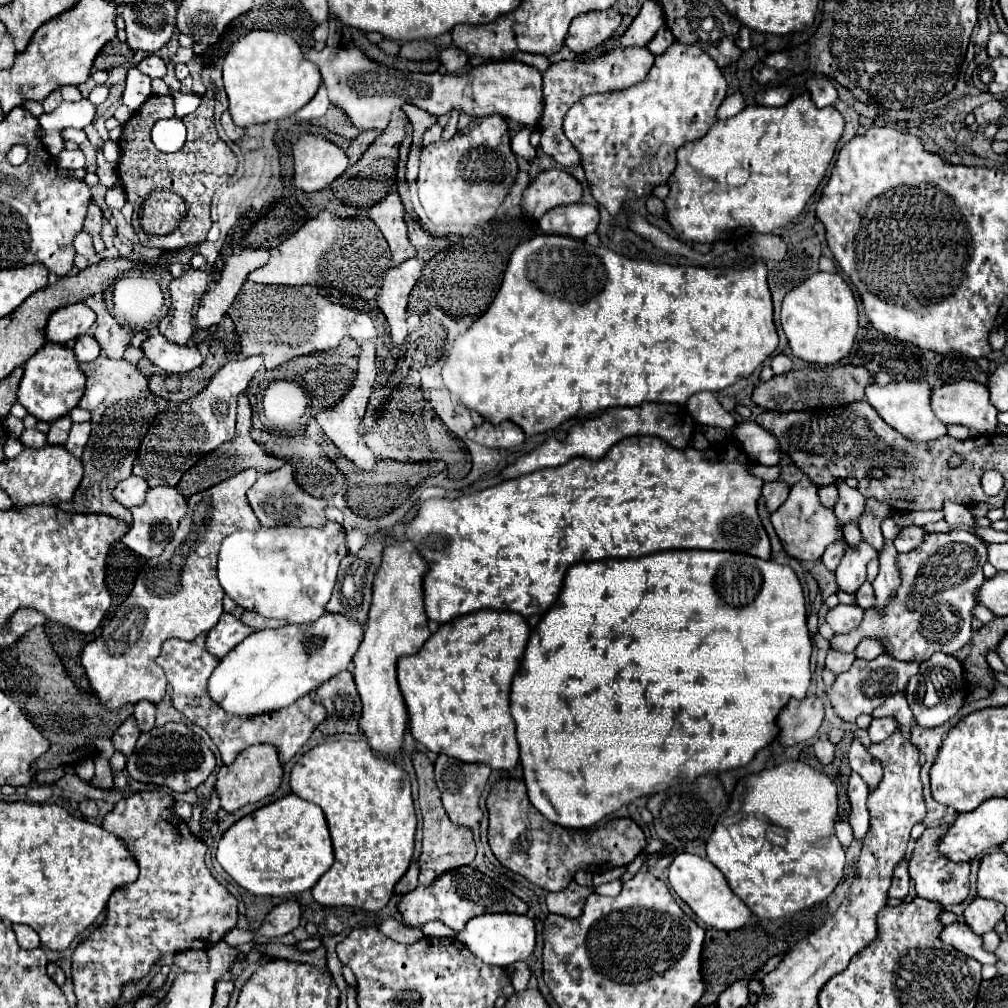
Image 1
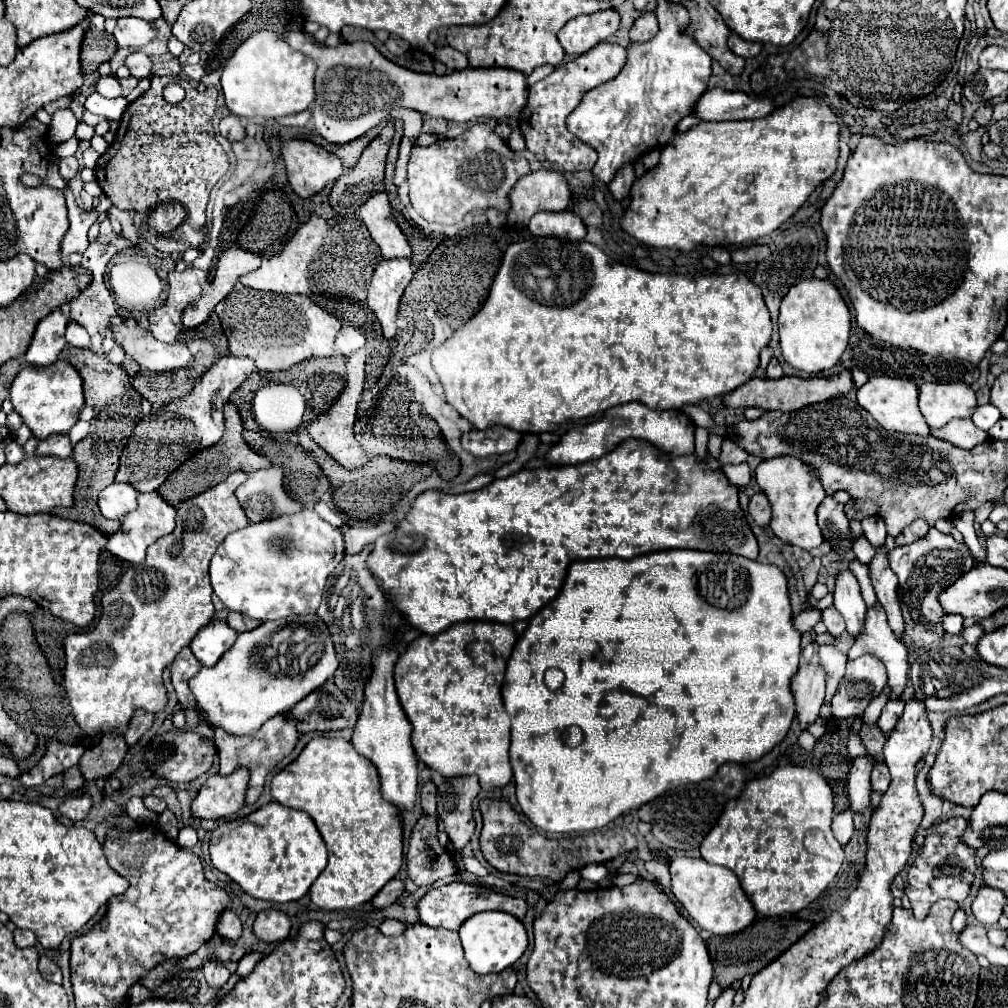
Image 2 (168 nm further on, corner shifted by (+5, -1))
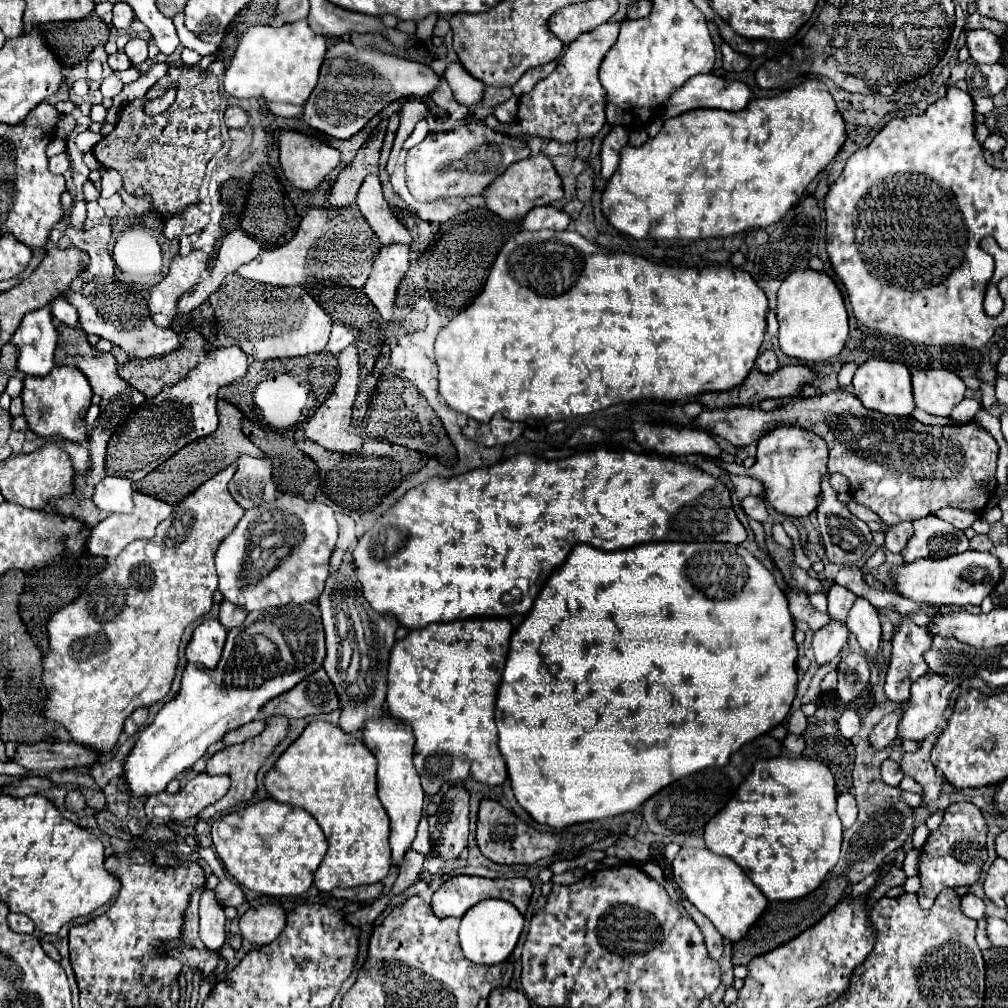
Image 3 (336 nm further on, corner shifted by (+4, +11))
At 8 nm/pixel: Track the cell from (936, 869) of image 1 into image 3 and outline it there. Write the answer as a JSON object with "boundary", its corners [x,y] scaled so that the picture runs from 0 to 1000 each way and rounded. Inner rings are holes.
{"boundary":[[[948,796],[938,802],[935,817],[927,825],[923,825],[919,837],[913,843],[911,869],[915,881],[911,885],[911,893],[915,901],[923,901],[935,883],[964,879],[972,871],[974,859],[980,853],[978,827],[980,827],[980,817],[976,806],[968,798]]]}

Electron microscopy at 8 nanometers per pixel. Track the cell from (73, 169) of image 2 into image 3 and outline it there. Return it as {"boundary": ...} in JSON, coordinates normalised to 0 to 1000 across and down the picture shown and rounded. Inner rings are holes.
{"boundary":[[[65,153],[52,155],[52,157],[48,159],[48,167],[50,167],[50,171],[54,171],[54,173],[65,173],[65,171],[69,169],[69,159],[67,159]]]}

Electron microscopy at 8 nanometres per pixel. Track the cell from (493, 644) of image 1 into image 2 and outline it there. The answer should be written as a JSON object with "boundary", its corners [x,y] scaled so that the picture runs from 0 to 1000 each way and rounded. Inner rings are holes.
{"boundary":[[[463,615],[432,631],[416,631],[396,651],[392,683],[410,720],[410,742],[438,770],[471,768],[481,784],[507,774],[505,712],[497,696],[497,679],[511,637],[507,619]]]}

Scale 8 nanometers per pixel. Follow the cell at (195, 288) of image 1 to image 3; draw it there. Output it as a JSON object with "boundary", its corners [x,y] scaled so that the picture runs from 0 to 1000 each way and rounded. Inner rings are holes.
{"boundary":[[[190,248],[187,254],[175,254],[167,274],[149,288],[149,312],[153,321],[169,323],[175,312],[177,296],[196,282],[198,270],[204,266],[206,254],[200,248]]]}

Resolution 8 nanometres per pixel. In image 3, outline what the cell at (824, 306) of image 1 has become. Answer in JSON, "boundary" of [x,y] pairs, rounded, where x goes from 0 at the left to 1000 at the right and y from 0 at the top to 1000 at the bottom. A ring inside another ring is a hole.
{"boundary":[[[786,270],[772,288],[770,310],[774,321],[772,339],[780,353],[802,359],[819,359],[835,349],[841,335],[841,312],[831,284],[817,270]]]}

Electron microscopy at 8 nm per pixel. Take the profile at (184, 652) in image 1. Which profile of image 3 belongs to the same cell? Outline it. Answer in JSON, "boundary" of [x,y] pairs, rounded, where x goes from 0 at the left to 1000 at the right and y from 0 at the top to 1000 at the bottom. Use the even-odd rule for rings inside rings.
{"boundary":[[[268,710],[268,712],[264,712],[264,716],[266,716],[264,724],[258,726],[256,730],[248,732],[248,736],[224,740],[222,744],[218,744],[218,746],[214,746],[210,752],[206,752],[206,756],[204,756],[204,766],[210,768],[210,770],[212,770],[212,768],[224,768],[224,770],[228,770],[230,778],[228,778],[228,784],[224,786],[224,790],[222,790],[220,794],[216,794],[216,796],[206,804],[206,806],[210,806],[210,810],[198,806],[198,808],[196,808],[196,813],[208,813],[208,812],[212,812],[212,810],[216,810],[216,808],[220,808],[220,806],[226,806],[226,804],[234,802],[236,798],[246,796],[246,794],[250,792],[250,788],[252,788],[252,784],[254,784],[254,766],[258,764],[258,760],[262,758],[262,754],[270,748],[270,744],[274,742],[274,738],[278,738],[278,736],[282,734],[284,724],[286,724],[286,712],[284,712],[284,710],[272,710],[272,712]]]}

